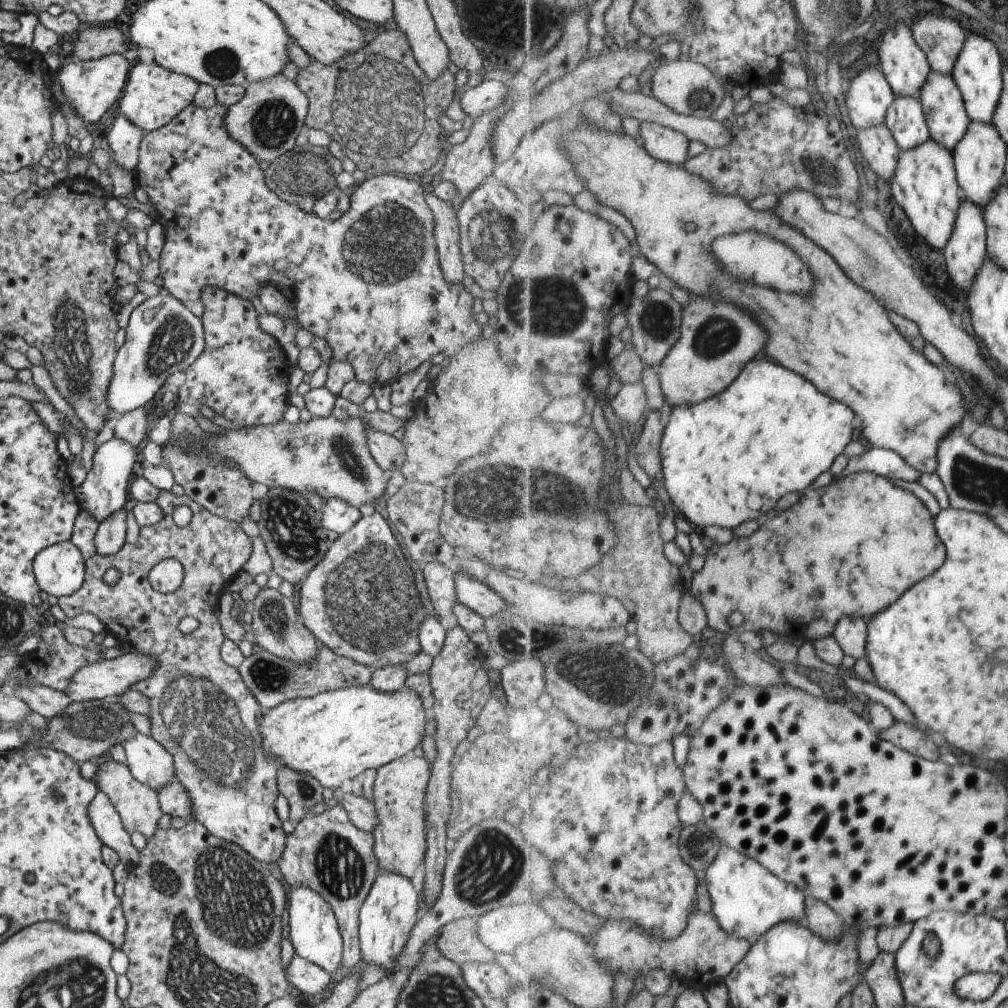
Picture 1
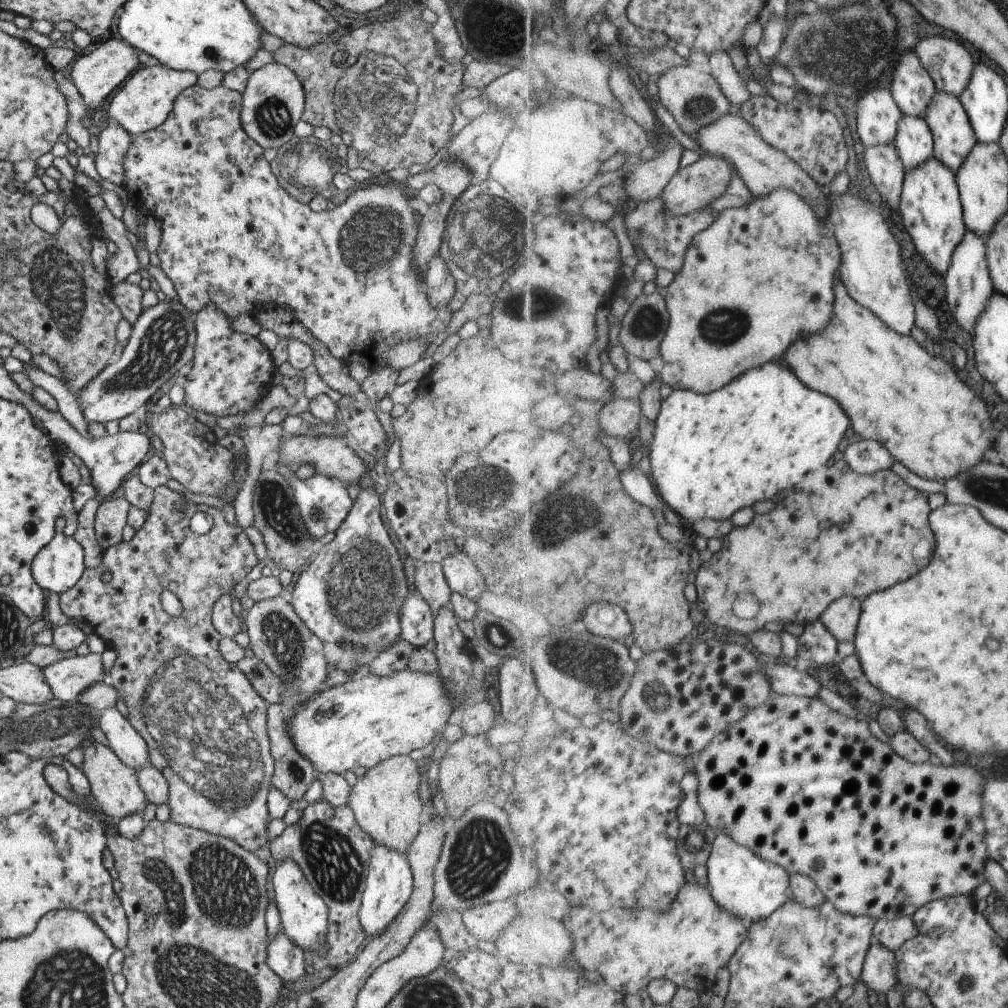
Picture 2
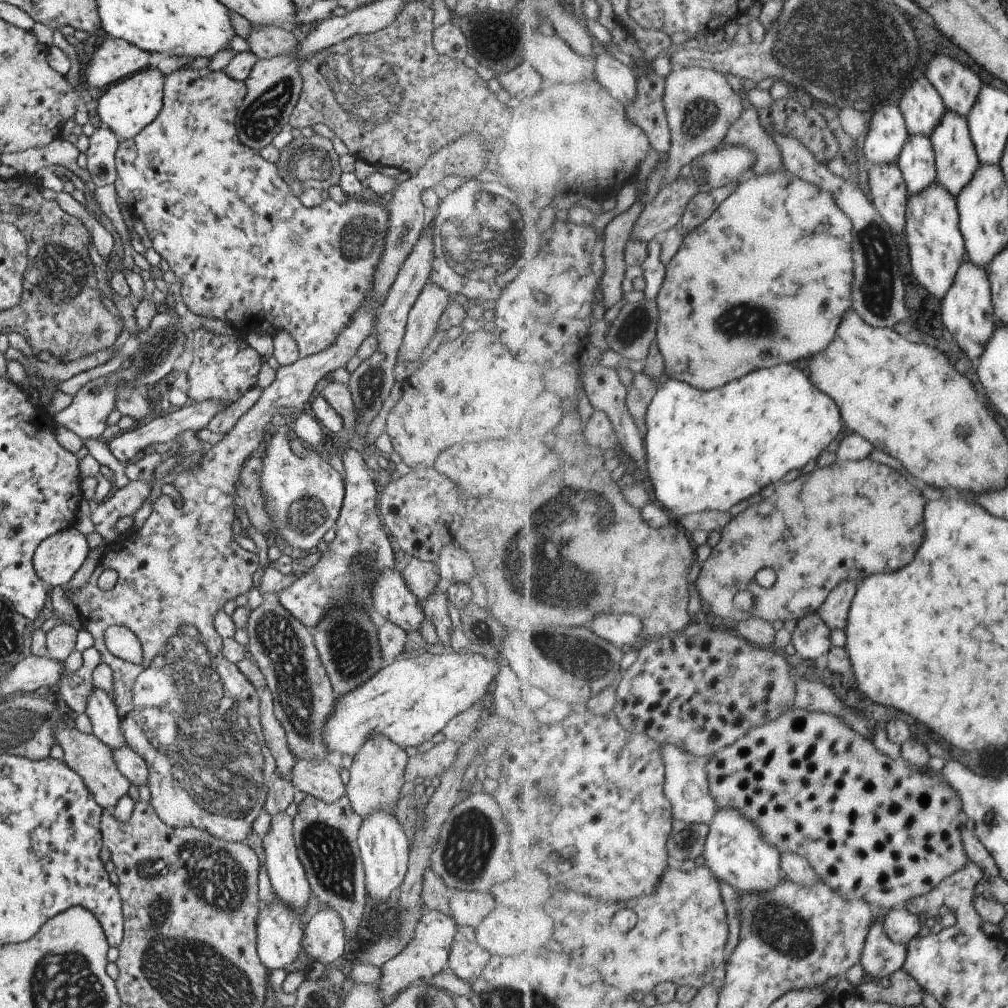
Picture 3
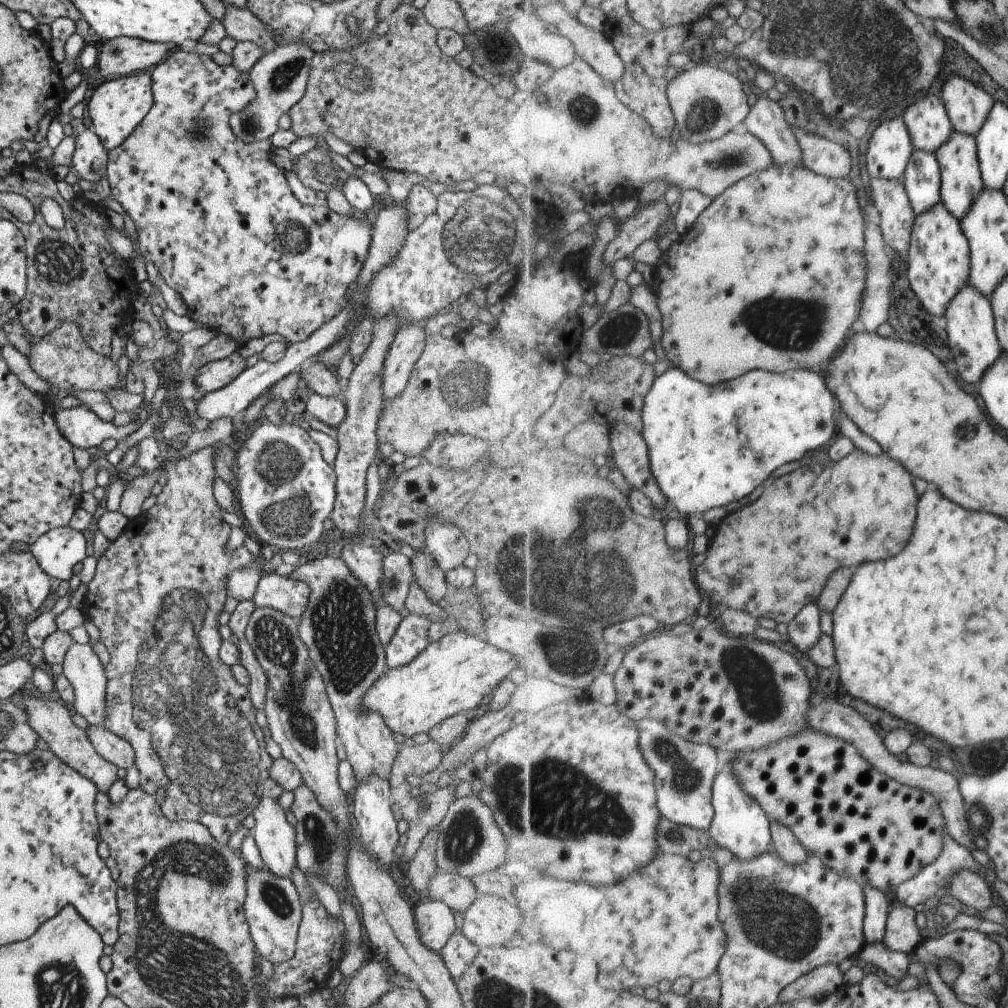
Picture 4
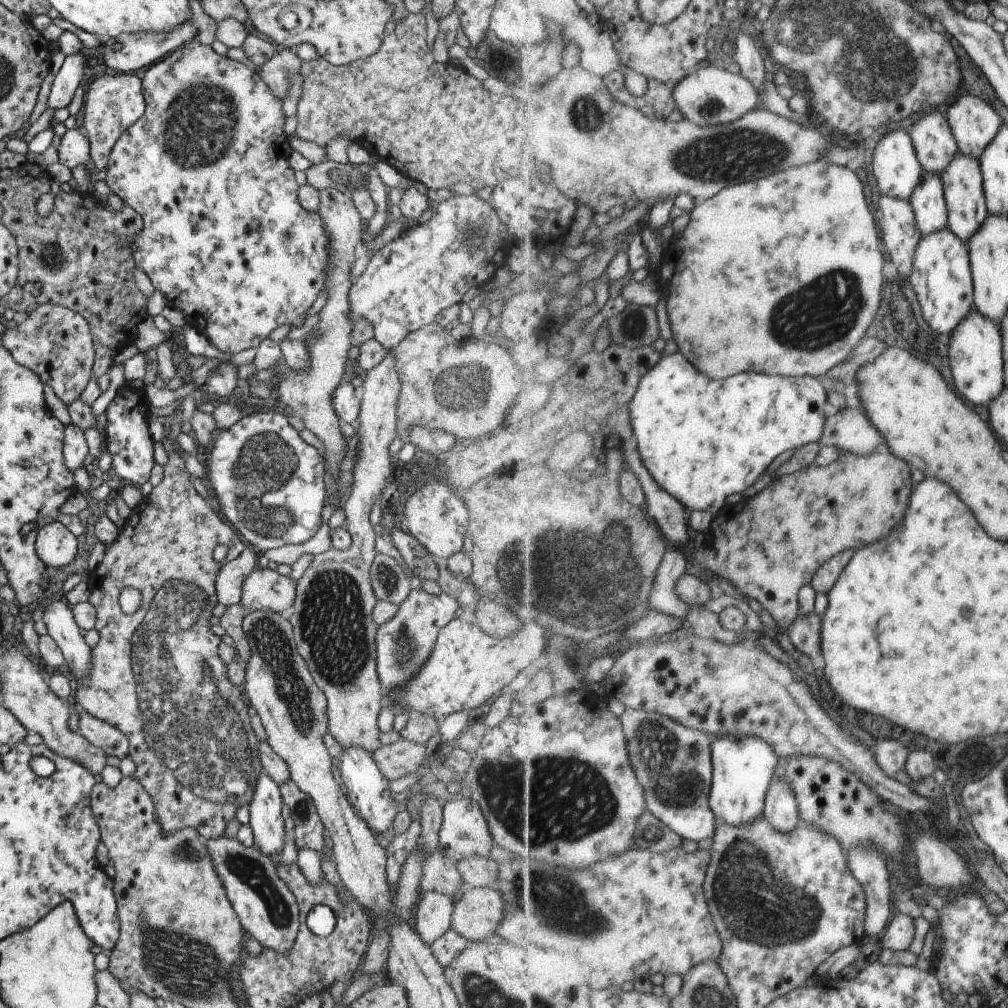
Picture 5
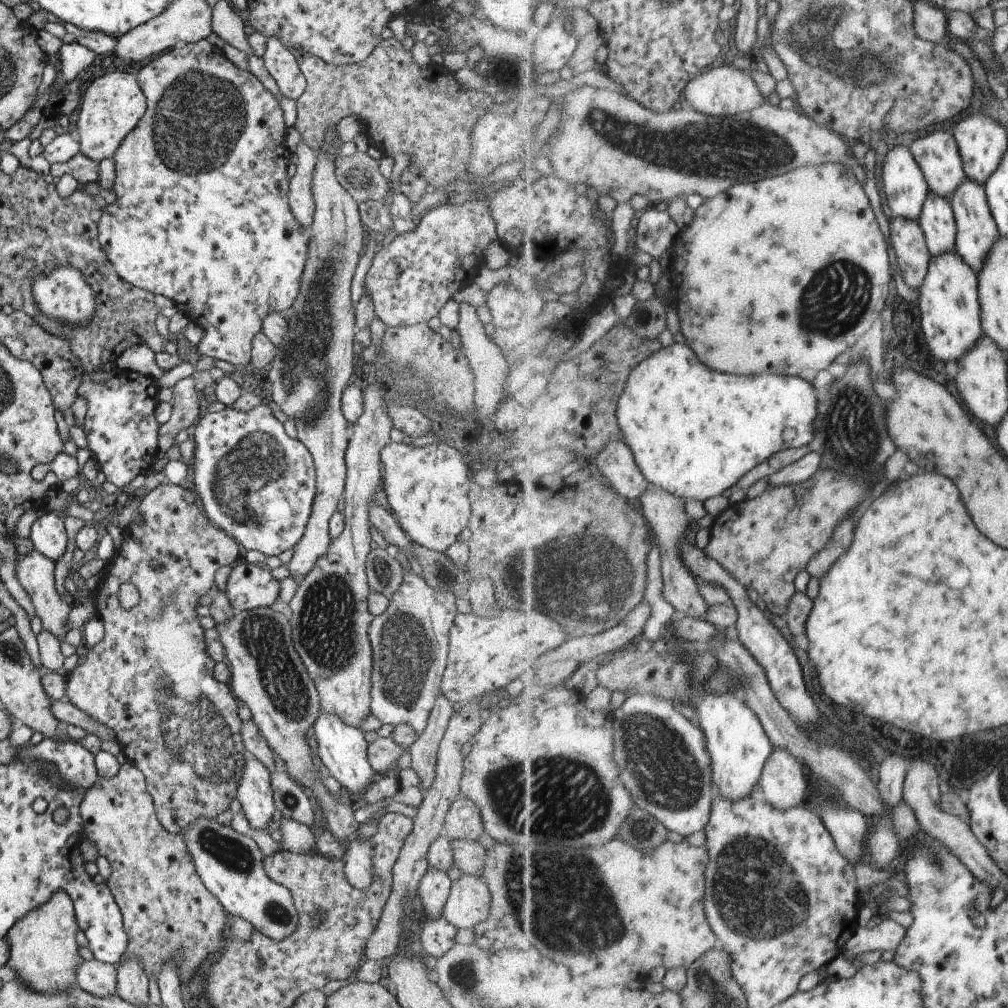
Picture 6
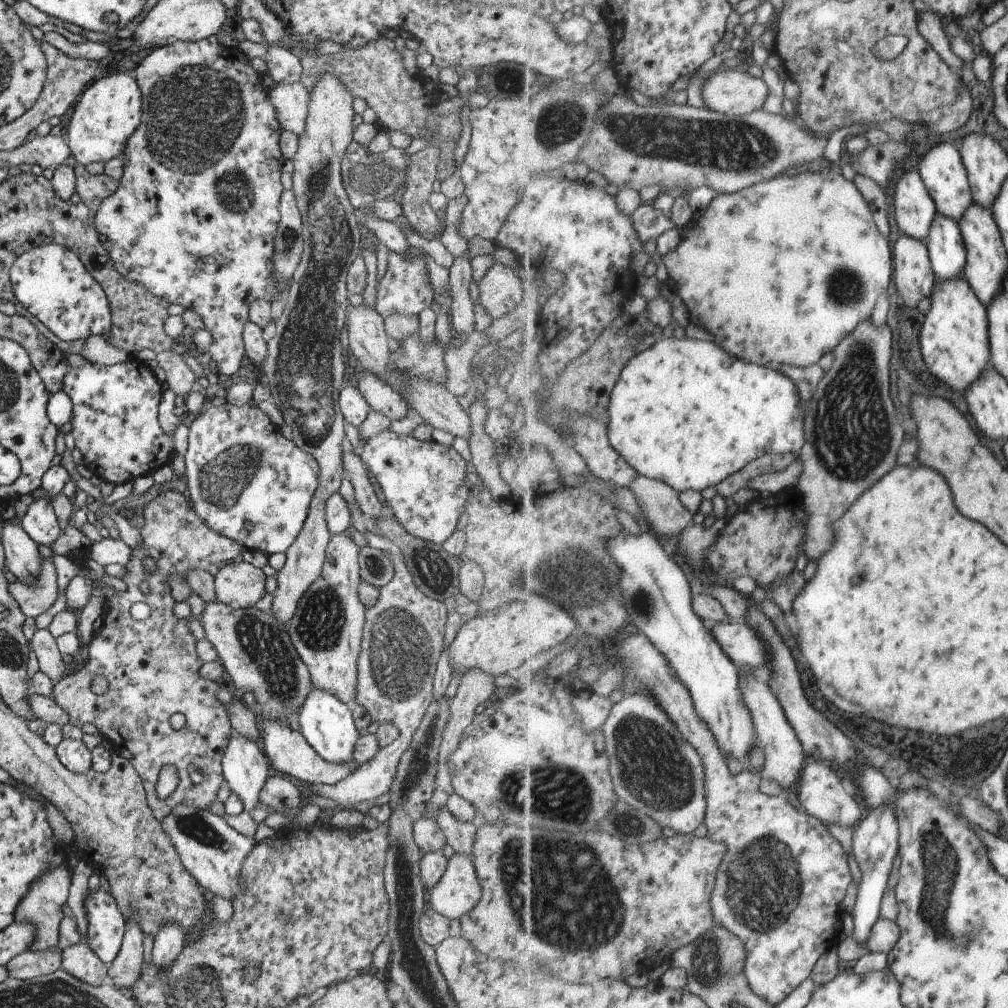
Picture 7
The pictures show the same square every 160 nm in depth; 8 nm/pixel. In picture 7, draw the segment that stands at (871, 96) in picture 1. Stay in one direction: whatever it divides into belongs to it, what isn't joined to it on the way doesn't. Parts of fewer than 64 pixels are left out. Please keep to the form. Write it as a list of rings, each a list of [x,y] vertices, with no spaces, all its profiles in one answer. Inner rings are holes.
[[[918,169],[900,174],[895,185],[895,220],[900,232],[913,238],[929,236],[938,206]]]

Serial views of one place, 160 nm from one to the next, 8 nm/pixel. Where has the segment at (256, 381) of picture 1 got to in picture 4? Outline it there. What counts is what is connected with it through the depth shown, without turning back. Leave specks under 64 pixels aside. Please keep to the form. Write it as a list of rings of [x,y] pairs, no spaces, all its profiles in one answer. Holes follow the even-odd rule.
[[[235,350],[225,358],[206,362],[197,368],[192,380],[197,388],[208,393],[227,386],[245,368],[247,367],[243,355]]]

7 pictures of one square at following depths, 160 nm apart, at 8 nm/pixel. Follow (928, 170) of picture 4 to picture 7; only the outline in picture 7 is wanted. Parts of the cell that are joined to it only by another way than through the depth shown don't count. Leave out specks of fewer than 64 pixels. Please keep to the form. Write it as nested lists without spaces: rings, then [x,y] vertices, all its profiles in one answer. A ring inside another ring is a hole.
[[[937,213],[926,238],[938,282],[963,277],[967,249],[962,227],[954,218]]]

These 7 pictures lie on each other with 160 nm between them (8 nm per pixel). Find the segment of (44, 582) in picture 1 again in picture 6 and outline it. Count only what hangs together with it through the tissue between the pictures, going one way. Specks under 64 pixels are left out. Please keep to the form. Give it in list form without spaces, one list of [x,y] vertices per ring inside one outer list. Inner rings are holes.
[[[47,511],[42,518],[33,522],[28,538],[32,542],[33,550],[51,559],[53,563],[60,560],[67,546],[64,522],[51,511]]]

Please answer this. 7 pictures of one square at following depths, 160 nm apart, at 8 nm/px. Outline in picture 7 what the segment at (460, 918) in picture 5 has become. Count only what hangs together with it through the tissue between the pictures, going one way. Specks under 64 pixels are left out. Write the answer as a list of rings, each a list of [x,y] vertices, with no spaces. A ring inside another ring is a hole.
[[[454,852],[437,884],[425,891],[426,906],[449,920],[459,920],[479,900],[481,887],[470,858]]]

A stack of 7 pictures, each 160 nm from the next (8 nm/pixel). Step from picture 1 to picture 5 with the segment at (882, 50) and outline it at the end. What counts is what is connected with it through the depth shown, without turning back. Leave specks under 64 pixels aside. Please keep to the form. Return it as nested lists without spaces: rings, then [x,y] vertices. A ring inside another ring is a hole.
[[[939,110],[923,114],[919,122],[911,126],[910,135],[924,170],[930,173],[942,176],[942,172],[960,152],[950,122]]]

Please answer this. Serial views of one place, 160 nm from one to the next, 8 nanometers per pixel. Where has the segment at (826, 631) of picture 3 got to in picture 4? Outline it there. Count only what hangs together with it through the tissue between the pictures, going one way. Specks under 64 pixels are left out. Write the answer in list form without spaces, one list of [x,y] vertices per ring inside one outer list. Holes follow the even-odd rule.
[[[817,602],[808,604],[793,621],[788,623],[787,636],[790,642],[806,654],[821,640],[821,612]]]

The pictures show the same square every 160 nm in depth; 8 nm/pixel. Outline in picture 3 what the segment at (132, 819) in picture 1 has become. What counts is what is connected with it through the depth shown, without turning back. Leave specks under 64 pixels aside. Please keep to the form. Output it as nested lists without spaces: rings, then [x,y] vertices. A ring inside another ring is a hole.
[[[62,724],[54,730],[54,739],[62,748],[63,762],[79,775],[94,801],[101,808],[111,810],[115,803],[126,794],[131,783],[117,770],[110,748],[95,735],[80,732],[75,728],[63,727]]]

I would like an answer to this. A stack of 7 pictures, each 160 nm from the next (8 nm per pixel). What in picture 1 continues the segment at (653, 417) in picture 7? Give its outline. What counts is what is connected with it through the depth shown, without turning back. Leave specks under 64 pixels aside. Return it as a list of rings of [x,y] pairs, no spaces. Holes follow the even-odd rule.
[[[755,360],[755,362],[751,362],[747,366],[747,370],[743,370],[743,374],[737,378],[735,386],[729,386],[727,390],[698,405],[672,408],[672,414],[664,430],[660,450],[664,472],[664,486],[674,504],[675,510],[680,516],[697,526],[701,526],[703,529],[715,525],[732,529],[735,526],[739,526],[739,524],[747,522],[747,520],[752,521],[759,518],[761,514],[767,514],[769,510],[773,510],[779,504],[779,500],[783,496],[787,496],[791,492],[803,494],[805,490],[809,489],[809,486],[821,474],[825,474],[833,466],[837,456],[845,452],[845,448],[851,442],[853,432],[855,432],[853,424],[855,424],[855,412],[847,404],[837,402],[837,400],[833,400],[827,394],[821,394],[817,390],[817,386],[813,382],[809,382],[805,376],[801,376],[797,372],[791,372],[785,366],[779,366],[779,364],[771,362],[771,360]]]

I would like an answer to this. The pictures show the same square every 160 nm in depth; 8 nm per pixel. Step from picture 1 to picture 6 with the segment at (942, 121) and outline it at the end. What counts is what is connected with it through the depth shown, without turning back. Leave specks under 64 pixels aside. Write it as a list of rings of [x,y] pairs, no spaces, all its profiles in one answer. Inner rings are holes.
[[[965,179],[959,188],[950,198],[950,203],[954,207],[954,215],[958,222],[958,237],[956,238],[955,250],[969,263],[977,272],[986,263],[987,253],[1001,236],[998,223],[991,210],[990,202],[987,198],[986,186],[975,179]]]

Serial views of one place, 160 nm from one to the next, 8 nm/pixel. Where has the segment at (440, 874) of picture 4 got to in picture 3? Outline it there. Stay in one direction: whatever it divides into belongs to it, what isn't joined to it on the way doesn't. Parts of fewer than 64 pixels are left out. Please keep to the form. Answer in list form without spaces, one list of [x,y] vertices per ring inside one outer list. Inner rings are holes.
[[[452,890],[449,891],[448,907],[457,926],[477,928],[495,908],[495,902],[486,892]]]

